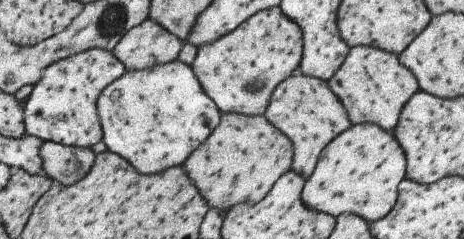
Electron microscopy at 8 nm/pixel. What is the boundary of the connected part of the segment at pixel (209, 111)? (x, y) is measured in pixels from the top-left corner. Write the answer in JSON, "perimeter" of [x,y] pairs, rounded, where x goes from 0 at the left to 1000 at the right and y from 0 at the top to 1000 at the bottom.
{"perimeter":[[[386,247],[321,289],[274,293],[216,389],[209,473],[231,628],[269,661],[306,728],[394,690],[457,561],[478,477],[435,368],[416,285]]]}

